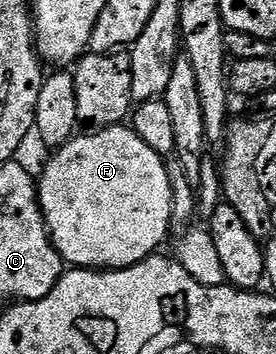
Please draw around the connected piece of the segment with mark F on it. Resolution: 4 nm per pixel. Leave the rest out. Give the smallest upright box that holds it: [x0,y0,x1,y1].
[37,126,172,270]

